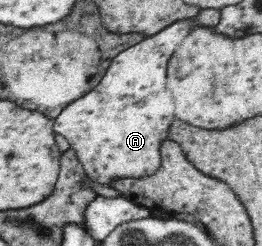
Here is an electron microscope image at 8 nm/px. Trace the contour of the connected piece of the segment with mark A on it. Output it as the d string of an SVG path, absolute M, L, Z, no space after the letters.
M191 21L176 23L164 33L144 38L140 45L120 53L112 61L112 67L109 67L102 83L80 101L68 105L54 121L55 134L64 137L70 143L71 150L85 171L85 177L92 181L94 186L102 190L114 190L121 181L150 180L156 178L162 171L164 143L169 141L172 125L176 121L176 107L172 99L168 99L170 93L166 87L166 79L168 79L166 69L176 51L176 46L188 37L189 28L191 28Z

